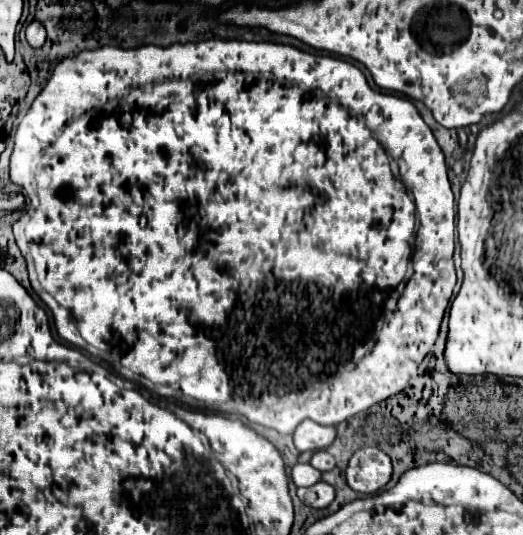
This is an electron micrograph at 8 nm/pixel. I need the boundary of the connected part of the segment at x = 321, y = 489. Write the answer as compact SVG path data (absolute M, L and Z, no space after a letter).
M320 481L312 487L300 487L298 489L298 497L304 505L314 507L314 509L324 509L334 501L334 487Z

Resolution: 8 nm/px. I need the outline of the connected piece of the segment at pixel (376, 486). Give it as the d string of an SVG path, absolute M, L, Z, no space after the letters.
M378 447L358 449L346 469L348 485L364 495L380 491L392 477L392 461Z

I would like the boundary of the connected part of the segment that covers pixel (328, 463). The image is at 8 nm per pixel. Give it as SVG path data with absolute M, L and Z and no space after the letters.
M316 451L316 453L312 455L310 465L324 473L324 471L332 471L332 469L336 467L336 461L334 461L334 457L332 457L328 451Z

